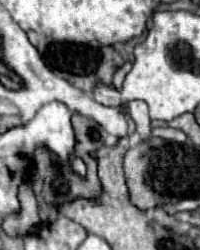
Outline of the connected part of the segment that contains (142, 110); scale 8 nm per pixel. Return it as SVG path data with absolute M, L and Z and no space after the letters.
M135 99L135 101L131 101L131 103L127 105L127 111L129 111L129 115L135 119L135 123L137 123L137 133L139 133L143 139L149 139L149 135L151 135L151 127L149 127L151 119L149 119L149 107L147 107L147 103Z

